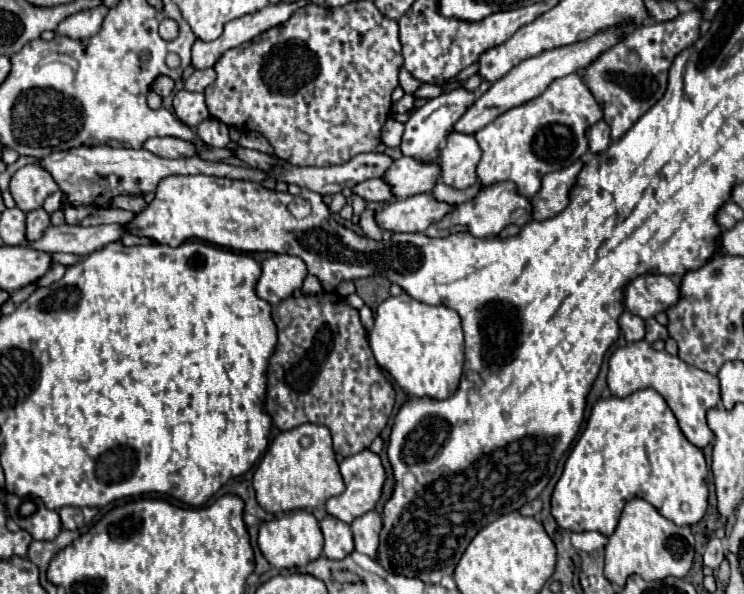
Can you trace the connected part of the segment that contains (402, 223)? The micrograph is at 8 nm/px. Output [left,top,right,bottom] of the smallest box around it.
[375,194,453,232]

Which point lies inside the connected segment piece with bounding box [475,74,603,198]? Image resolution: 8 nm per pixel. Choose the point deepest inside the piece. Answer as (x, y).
(520, 145)

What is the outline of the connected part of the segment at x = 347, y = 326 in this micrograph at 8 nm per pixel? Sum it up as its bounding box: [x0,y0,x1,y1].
[265,292,395,456]

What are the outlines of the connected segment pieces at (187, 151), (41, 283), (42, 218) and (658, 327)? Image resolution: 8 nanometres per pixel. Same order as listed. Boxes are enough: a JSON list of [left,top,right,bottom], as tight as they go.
[[143,136,195,158],[36,264,66,288],[27,208,49,240],[645,318,669,344]]

